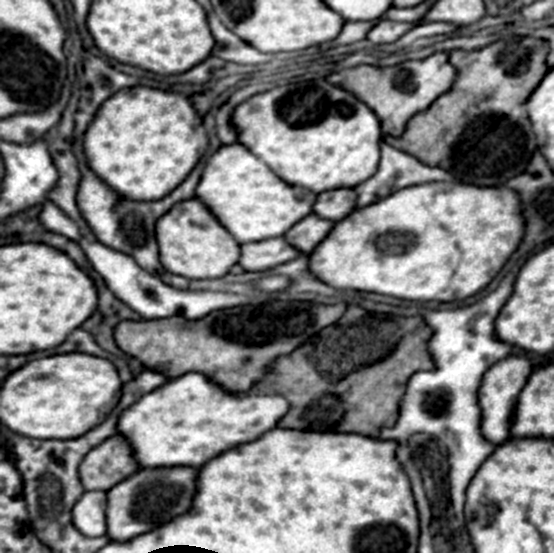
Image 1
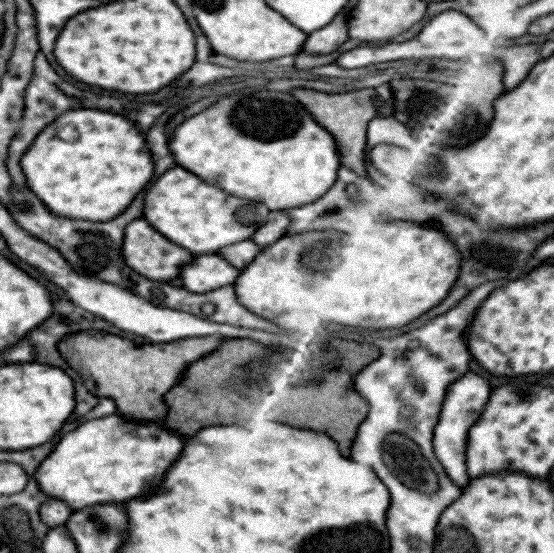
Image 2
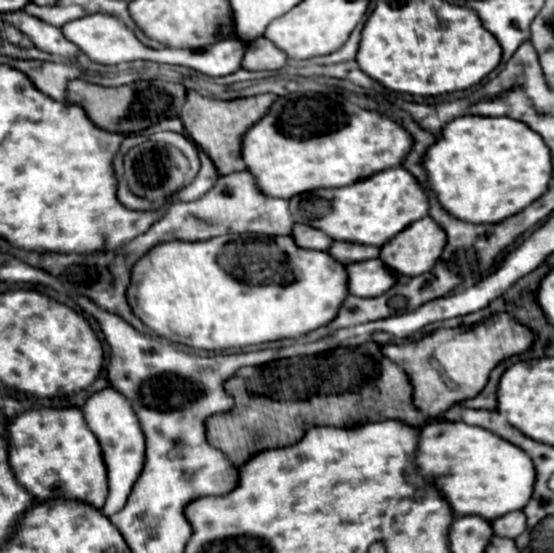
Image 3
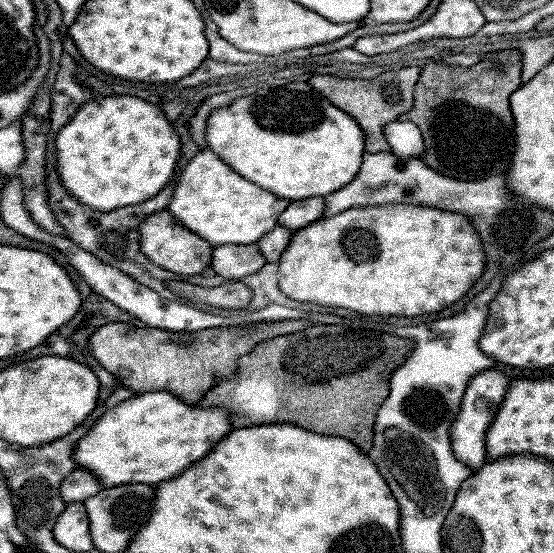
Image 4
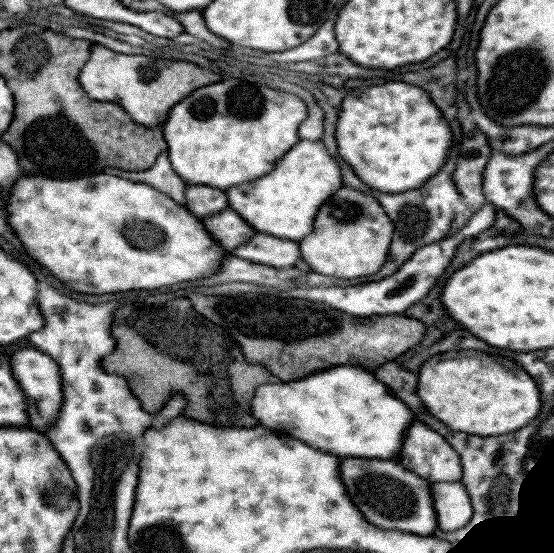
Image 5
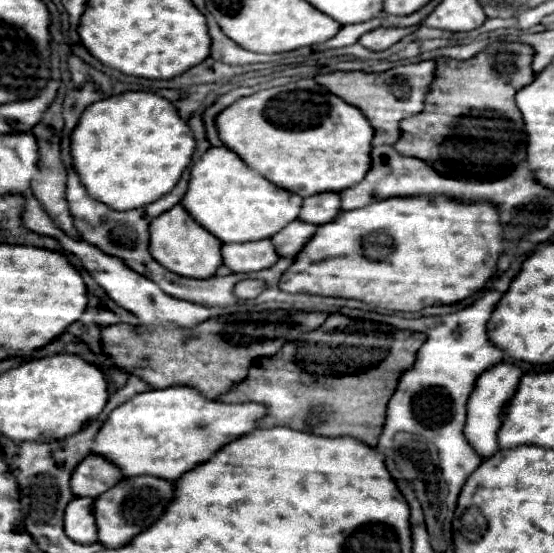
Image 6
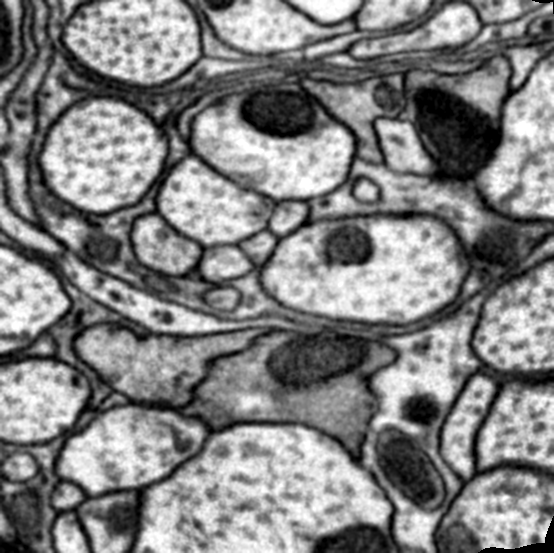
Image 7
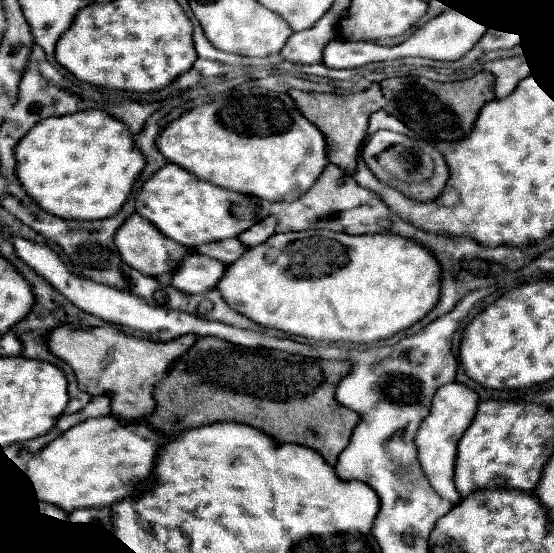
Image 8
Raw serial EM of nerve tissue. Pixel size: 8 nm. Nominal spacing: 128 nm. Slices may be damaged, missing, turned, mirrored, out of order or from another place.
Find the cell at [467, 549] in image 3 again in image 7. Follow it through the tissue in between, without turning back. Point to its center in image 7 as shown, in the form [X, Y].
[111, 521]

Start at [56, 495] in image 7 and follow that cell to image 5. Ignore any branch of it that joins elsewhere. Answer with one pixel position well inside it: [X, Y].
[423, 453]

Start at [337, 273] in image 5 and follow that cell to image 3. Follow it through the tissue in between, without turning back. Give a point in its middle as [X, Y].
[413, 252]

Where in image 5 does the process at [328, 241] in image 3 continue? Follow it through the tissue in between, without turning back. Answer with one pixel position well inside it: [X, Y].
[204, 201]

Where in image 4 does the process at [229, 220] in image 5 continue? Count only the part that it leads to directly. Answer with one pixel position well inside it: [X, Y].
[272, 246]

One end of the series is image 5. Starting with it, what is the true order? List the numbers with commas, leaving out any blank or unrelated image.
5, 1, 6, 4, 7, 2, 8, 3

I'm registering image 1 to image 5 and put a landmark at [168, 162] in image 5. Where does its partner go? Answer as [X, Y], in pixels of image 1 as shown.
[385, 162]

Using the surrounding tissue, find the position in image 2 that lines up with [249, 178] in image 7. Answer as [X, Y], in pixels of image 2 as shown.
[246, 183]

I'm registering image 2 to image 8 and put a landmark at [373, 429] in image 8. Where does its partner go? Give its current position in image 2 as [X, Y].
[376, 424]

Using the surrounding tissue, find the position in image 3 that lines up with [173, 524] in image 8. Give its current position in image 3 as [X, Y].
[380, 524]

